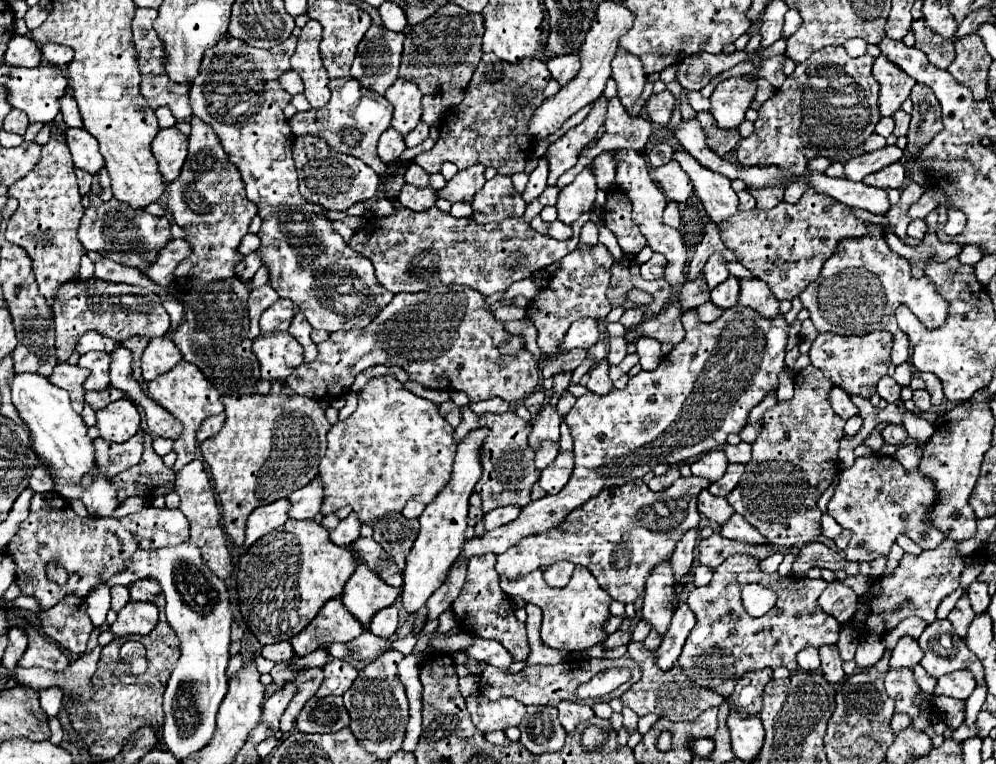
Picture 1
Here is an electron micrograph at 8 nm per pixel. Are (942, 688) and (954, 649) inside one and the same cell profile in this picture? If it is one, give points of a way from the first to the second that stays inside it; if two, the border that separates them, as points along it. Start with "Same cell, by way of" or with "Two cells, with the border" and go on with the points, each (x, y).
Two cells, with the border (937, 678), (943, 677), (944, 675), (947, 675), (948, 673), (954, 671), (968, 670), (971, 671), (971, 674), (973, 674), (975, 679)

